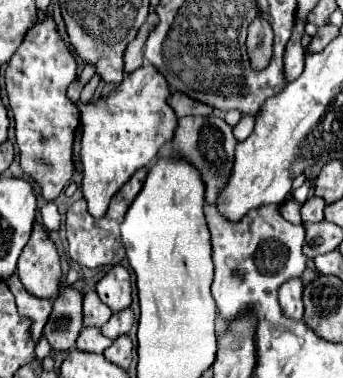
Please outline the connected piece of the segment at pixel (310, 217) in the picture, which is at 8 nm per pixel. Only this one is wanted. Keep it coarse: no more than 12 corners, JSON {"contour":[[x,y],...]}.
{"contour":[[308,197],[302,205],[304,223],[324,221],[324,199]]}

